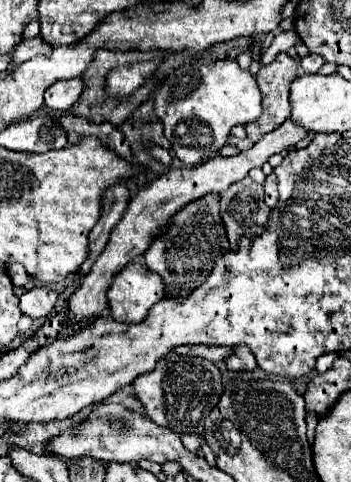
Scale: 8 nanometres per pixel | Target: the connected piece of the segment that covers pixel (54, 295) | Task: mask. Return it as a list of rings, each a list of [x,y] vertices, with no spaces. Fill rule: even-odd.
[[[34,287],[20,297],[20,309],[24,315],[32,319],[44,319],[54,311],[58,301],[60,301],[58,291],[50,287]]]

